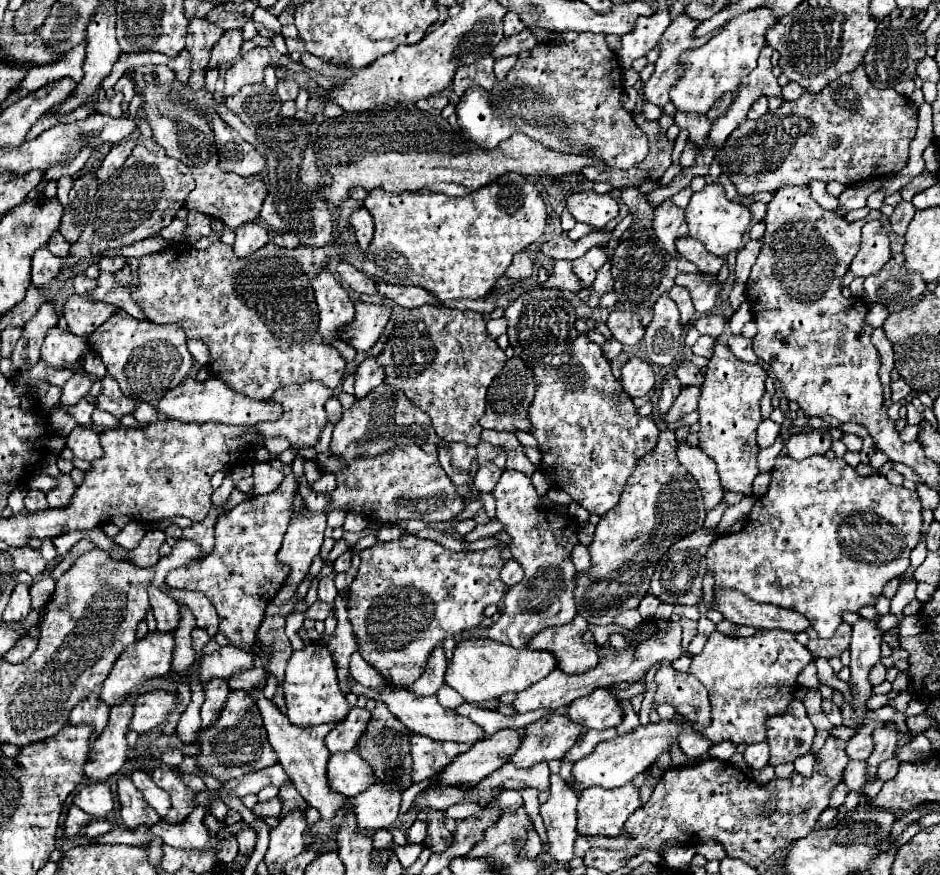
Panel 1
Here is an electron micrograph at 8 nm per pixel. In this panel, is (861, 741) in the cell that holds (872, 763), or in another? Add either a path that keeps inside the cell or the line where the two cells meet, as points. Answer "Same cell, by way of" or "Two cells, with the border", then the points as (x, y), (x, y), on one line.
Two cells, with the border (866, 761), (874, 749), (874, 741), (872, 738), (873, 731), (883, 727)

